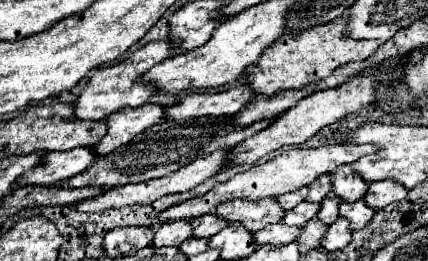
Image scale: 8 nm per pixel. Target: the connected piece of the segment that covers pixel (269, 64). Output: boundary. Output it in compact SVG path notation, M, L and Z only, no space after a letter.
M340 16L328 24L306 30L300 36L294 36L294 38L288 34L280 36L274 44L270 44L262 52L256 64L248 66L248 70L244 72L246 84L252 88L254 94L264 94L264 96L272 96L278 90L302 88L312 82L318 82L320 78L330 76L330 72L334 72L342 64L348 64L354 60L366 60L368 56L372 56L374 48L378 46L380 46L378 40L344 38L344 16Z

